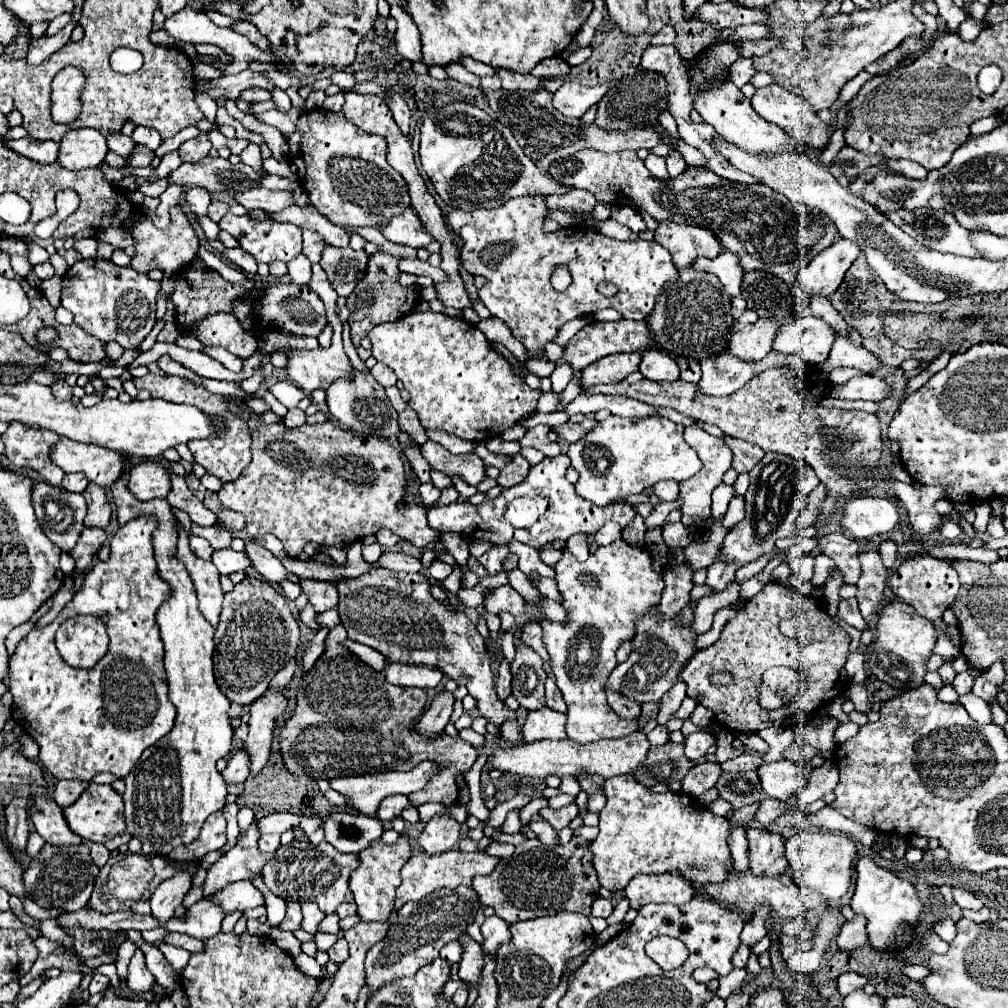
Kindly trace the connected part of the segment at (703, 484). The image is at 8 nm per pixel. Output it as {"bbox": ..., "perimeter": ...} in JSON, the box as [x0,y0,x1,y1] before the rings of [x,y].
{"bbox":[679,427,733,527],"perimeter":[[[685,427],[685,441],[697,451],[703,467],[697,475],[693,475],[687,481],[679,483],[679,499],[681,499],[681,523],[685,523],[687,527],[695,527],[703,521],[707,521],[711,517],[711,493],[717,485],[723,483],[723,475],[727,469],[731,469],[731,461],[733,461],[733,451],[727,447],[727,443],[723,439],[717,439],[713,435],[709,435],[707,431],[703,431],[701,427]]]}

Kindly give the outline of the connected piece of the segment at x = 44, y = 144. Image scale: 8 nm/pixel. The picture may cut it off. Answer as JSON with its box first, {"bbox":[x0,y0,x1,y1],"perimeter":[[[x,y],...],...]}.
{"bbox":[5,139,59,163],"perimeter":[[[17,139],[17,141],[5,141],[5,145],[37,163],[55,163],[59,143],[55,141],[37,141],[37,139]]]}

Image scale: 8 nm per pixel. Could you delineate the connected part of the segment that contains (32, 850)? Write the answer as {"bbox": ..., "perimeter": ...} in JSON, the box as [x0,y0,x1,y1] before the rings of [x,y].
{"bbox":[27,831,45,857],"perimeter":[[[31,831],[29,841],[27,841],[27,853],[29,853],[31,857],[37,857],[37,851],[39,851],[43,845],[45,845],[45,839],[41,839],[35,831]]]}

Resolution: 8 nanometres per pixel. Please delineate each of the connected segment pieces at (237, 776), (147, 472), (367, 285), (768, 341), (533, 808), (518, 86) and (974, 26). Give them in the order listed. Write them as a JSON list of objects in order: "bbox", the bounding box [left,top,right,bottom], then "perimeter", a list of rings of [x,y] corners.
[{"bbox":[223,747,249,783],"perimeter":[[[239,747],[237,753],[229,759],[223,777],[227,783],[243,783],[249,777],[249,753],[245,747]]]},{"bbox":[129,461,169,501],"perimeter":[[[141,461],[131,469],[129,491],[137,499],[149,501],[157,497],[167,497],[169,489],[169,469],[161,461]]]},{"bbox":[347,253,419,347],"perimeter":[[[387,253],[371,255],[371,261],[369,261],[369,267],[367,267],[365,279],[347,297],[347,307],[351,311],[351,315],[349,315],[351,341],[353,341],[355,347],[359,347],[361,339],[377,323],[385,323],[385,321],[391,321],[391,319],[399,319],[401,315],[411,313],[413,307],[417,305],[417,301],[419,301],[419,287],[417,285],[401,287],[399,281],[397,281],[397,275],[399,275],[399,267],[397,267],[397,259],[393,255],[387,255]]]},{"bbox":[729,319,781,361],"perimeter":[[[757,319],[751,325],[739,327],[729,339],[729,351],[743,361],[759,361],[771,351],[777,327],[781,327],[777,319]]]},{"bbox":[519,800,546,826],"perimeter":[[[532,800],[530,801],[526,806],[524,806],[522,809],[519,811],[520,815],[520,822],[522,826],[525,826],[529,823],[531,817],[539,812],[539,809],[542,809],[546,806],[546,803],[542,803],[542,800]]]},{"bbox":[497,69,541,91],"perimeter":[[[497,69],[497,77],[503,81],[503,89],[507,91],[537,91],[541,89],[539,77],[533,75],[523,75],[523,73],[513,73],[513,71],[505,71],[505,69]]]},{"bbox":[958,18,988,42],"perimeter":[[[969,18],[961,23],[958,35],[966,42],[974,42],[980,32],[988,26],[984,20]]]}]

